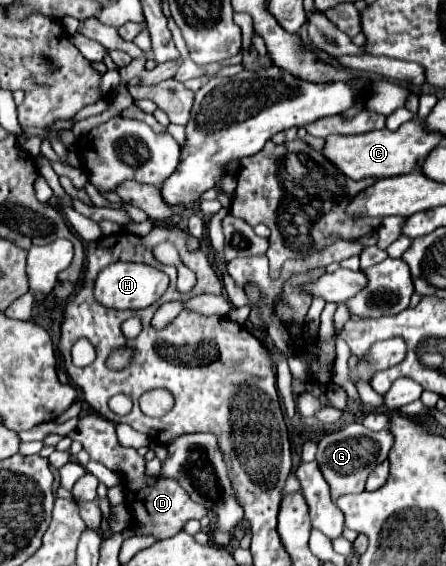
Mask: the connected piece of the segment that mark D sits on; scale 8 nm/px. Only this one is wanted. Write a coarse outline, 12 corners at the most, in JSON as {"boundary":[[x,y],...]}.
{"boundary":[[98,413],[70,433],[90,459],[126,479],[138,535],[166,539],[202,519],[178,481],[148,477],[144,457],[122,447]]}

